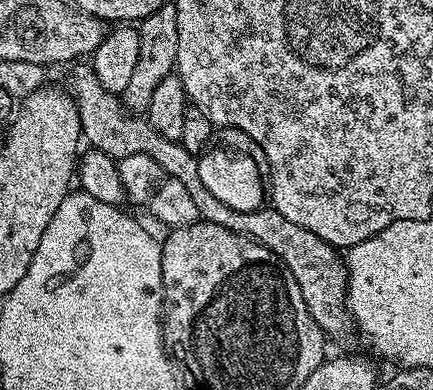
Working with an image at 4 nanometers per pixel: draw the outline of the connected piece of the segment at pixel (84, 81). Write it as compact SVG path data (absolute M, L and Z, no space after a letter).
M76 62L71 68L70 95L76 102L80 115L80 134L88 148L102 150L102 154L110 154L117 161L130 158L130 154L146 154L154 158L165 177L186 186L194 206L198 206L200 220L209 220L211 224L226 226L226 230L234 230L251 240L257 240L286 265L290 274L294 274L294 282L298 282L302 290L302 298L306 298L306 306L314 322L318 322L323 332L332 337L346 331L348 324L350 328L346 264L337 249L318 238L318 234L310 234L310 230L302 230L302 226L289 222L274 207L265 206L253 212L239 212L218 202L218 198L214 198L214 194L202 186L202 178L198 178L198 159L194 158L193 152L182 147L179 140L162 138L162 134L150 126L147 118L125 108L123 99L117 93L106 90L106 86L98 82L98 74L94 74L91 63Z

